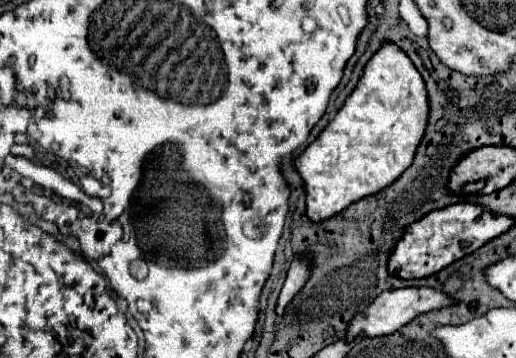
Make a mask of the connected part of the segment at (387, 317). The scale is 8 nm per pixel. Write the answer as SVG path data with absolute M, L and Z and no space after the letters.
M399 288L399 290L387 290L383 294L379 294L375 298L375 302L371 302L371 306L367 306L367 310L355 314L355 318L351 320L351 326L349 326L349 332L347 332L347 342L355 340L361 332L365 336L387 336L387 334L393 334L395 330L399 330L401 326L405 326L407 322L411 322L413 318L417 318L419 314L425 314L425 312L431 312L435 308L445 308L445 306L451 306L455 304L455 300L439 290L439 288Z

